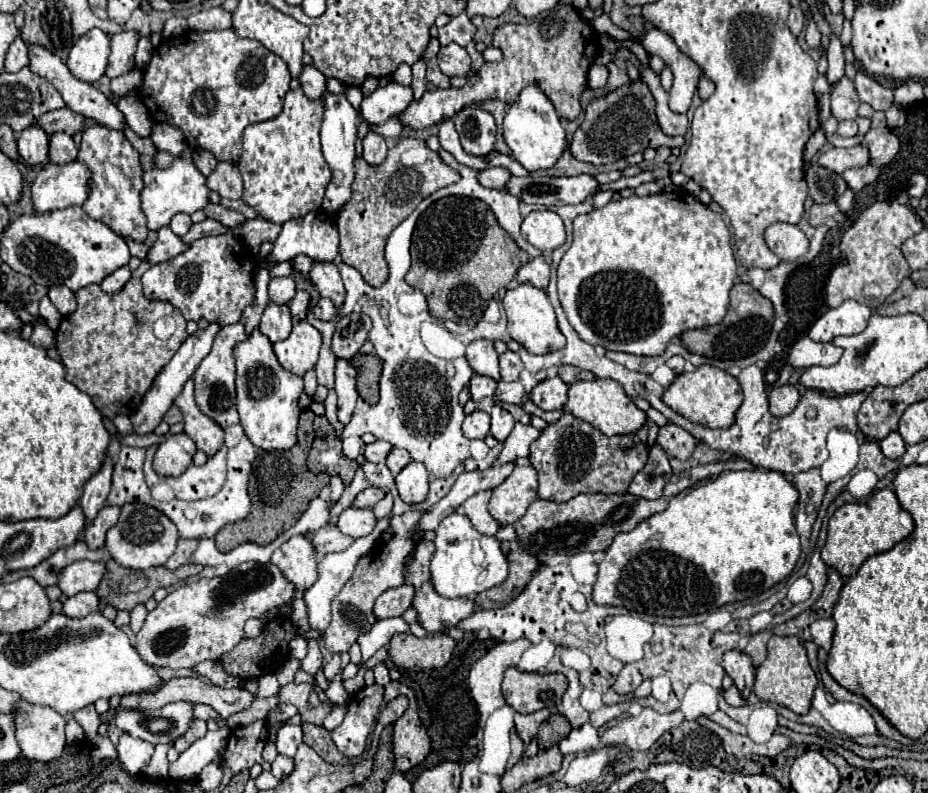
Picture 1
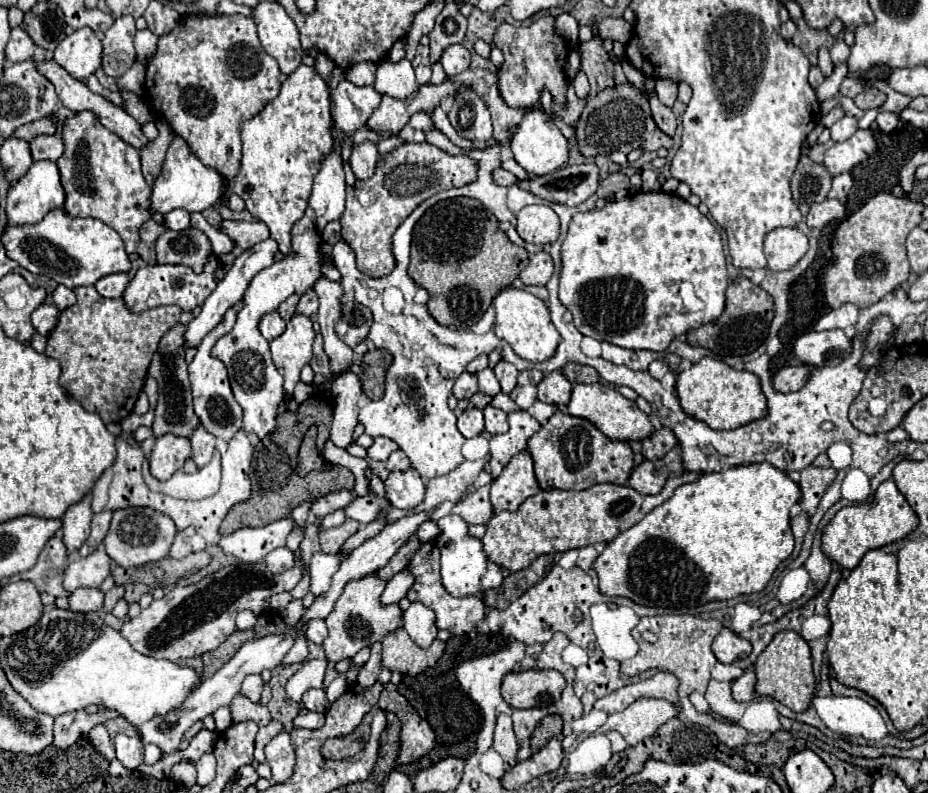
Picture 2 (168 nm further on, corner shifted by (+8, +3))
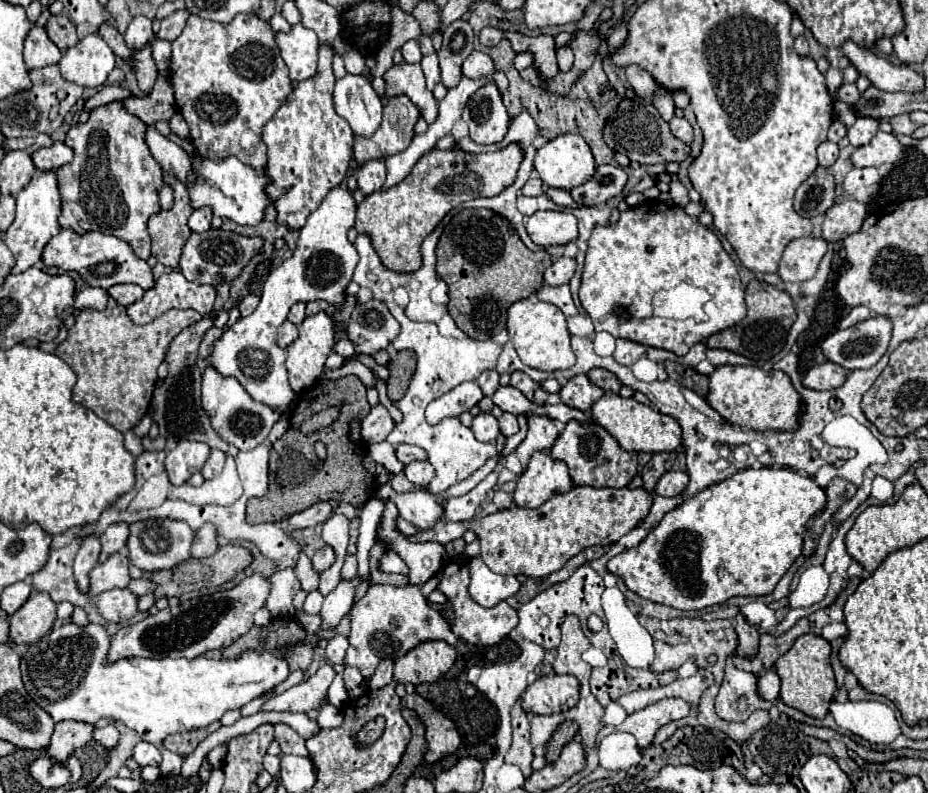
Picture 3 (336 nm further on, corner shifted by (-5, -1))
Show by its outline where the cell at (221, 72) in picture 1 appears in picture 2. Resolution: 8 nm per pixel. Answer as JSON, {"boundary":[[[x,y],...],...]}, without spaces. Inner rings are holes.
{"boundary":[[[240,14],[220,18],[184,16],[170,34],[160,36],[158,50],[146,70],[145,86],[154,114],[160,110],[161,117],[188,142],[200,162],[218,170],[232,182],[240,168],[240,124],[254,118],[272,98],[278,96],[278,76],[278,64],[264,52],[252,18]]]}

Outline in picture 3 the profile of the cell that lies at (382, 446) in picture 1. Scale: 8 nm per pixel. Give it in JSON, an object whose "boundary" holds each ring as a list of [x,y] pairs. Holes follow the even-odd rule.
{"boundary":[[[401,444],[397,448],[397,458],[399,458],[399,462],[409,464],[409,462],[415,462],[415,460],[427,460],[427,452],[423,448],[419,448],[419,446]]]}

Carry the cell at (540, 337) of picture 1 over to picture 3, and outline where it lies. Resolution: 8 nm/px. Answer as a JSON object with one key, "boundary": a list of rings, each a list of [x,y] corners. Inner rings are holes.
{"boundary":[[[535,298],[517,300],[509,308],[507,332],[509,332],[509,340],[515,346],[519,358],[529,368],[553,372],[553,370],[571,368],[575,364],[575,354],[573,354],[571,344],[569,344],[567,320],[565,320],[563,312],[553,304],[547,304],[547,302],[541,302]]]}

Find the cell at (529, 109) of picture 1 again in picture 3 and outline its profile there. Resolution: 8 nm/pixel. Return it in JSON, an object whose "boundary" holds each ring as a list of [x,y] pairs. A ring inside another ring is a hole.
{"boundary":[[[557,136],[539,148],[535,170],[549,188],[571,190],[593,178],[597,164],[581,136]]]}

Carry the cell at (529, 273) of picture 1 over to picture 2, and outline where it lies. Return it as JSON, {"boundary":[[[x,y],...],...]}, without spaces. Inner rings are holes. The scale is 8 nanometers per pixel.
{"boundary":[[[538,252],[530,258],[528,266],[520,272],[520,280],[526,286],[544,286],[550,280],[552,272],[554,272],[554,266],[552,266],[550,254]]]}

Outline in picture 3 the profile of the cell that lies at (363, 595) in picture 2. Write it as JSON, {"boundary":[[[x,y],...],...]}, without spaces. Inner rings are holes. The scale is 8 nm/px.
{"boundary":[[[371,586],[365,598],[361,598],[351,610],[351,634],[345,666],[355,666],[365,678],[371,678],[379,662],[395,662],[397,658],[413,650],[417,644],[429,640],[443,640],[453,647],[458,642],[458,638],[451,632],[449,622],[427,604],[427,598],[421,594],[419,586]]]}

